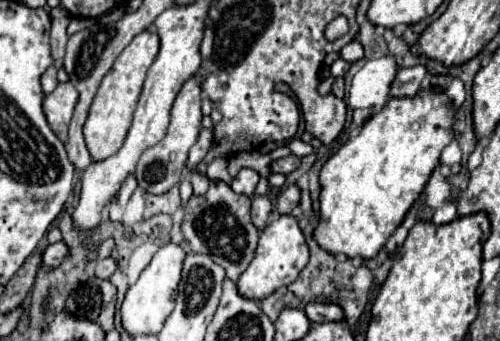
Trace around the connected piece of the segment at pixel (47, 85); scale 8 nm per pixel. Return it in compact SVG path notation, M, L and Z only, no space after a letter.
M50 66L44 74L42 74L42 90L44 94L50 94L56 86L58 86L58 80L56 80L56 66Z

